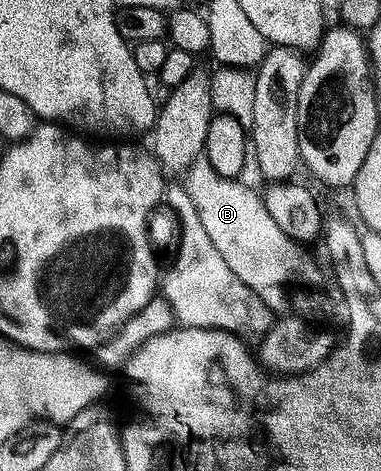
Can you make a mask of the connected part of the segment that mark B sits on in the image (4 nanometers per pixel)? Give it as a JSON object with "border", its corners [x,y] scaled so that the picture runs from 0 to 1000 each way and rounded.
{"border":[[[538,333],[520,335],[496,361],[486,363],[483,401],[488,414],[514,433],[514,450],[525,459],[525,476],[546,493],[556,518],[567,518],[577,544],[588,544],[588,561],[693,637],[693,645],[714,662],[753,656],[756,618],[751,605],[790,582],[814,582],[824,573],[824,556],[801,539],[785,516],[761,507],[735,488],[732,478],[706,459],[688,414],[677,403],[654,403],[635,382],[591,378],[572,372],[556,348]]]}

